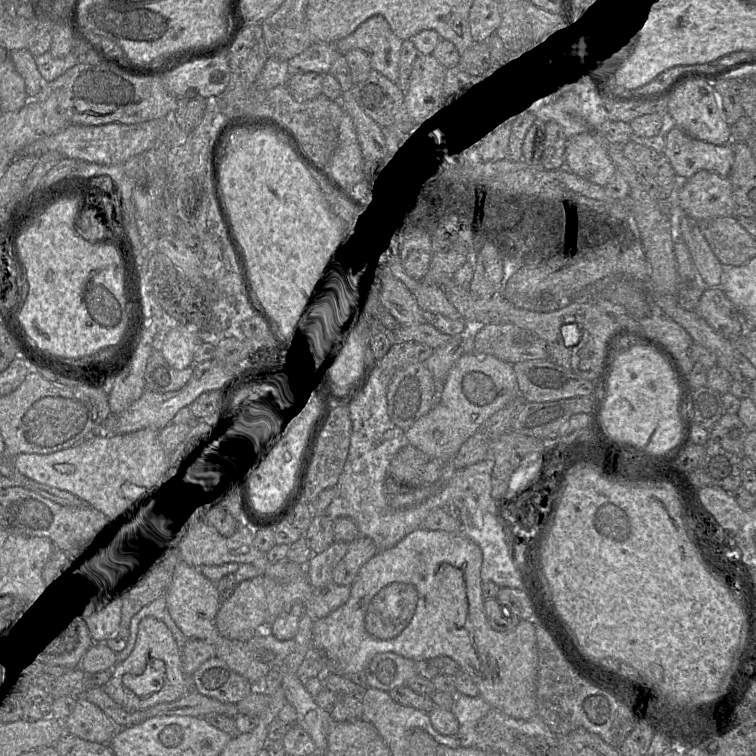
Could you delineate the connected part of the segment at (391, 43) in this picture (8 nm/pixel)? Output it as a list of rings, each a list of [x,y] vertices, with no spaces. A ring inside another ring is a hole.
[[[376,15],[362,23],[351,35],[337,41],[335,46],[342,54],[352,49],[365,51],[370,56],[372,69],[396,82],[401,44],[386,19]]]

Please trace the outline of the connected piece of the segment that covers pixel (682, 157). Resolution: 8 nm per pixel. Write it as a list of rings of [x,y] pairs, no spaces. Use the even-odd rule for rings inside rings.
[[[677,126],[665,136],[663,154],[680,180],[686,180],[700,170],[728,177],[734,161],[731,143],[714,145],[698,140]]]

